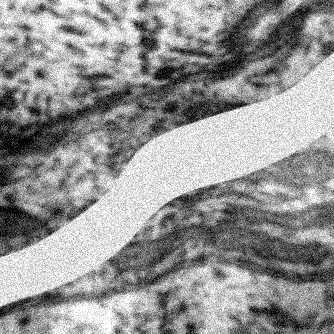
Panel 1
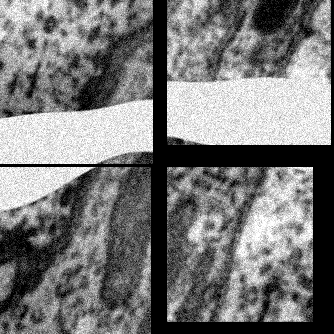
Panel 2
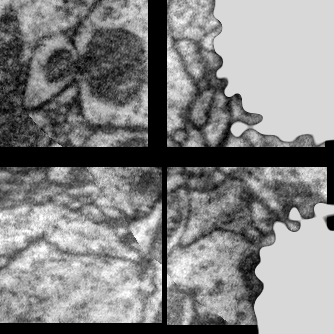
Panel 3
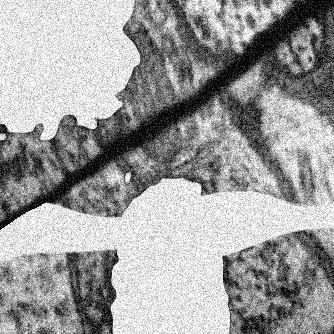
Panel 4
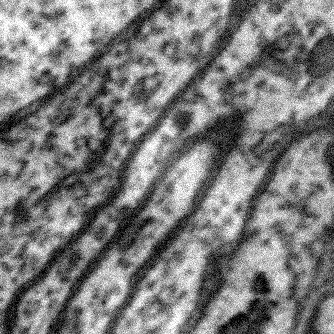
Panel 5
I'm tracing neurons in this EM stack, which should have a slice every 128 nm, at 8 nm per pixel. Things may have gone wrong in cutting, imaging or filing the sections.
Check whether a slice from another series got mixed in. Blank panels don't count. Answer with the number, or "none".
3

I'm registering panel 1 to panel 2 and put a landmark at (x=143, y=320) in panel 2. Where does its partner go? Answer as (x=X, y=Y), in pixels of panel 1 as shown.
(x=326, y=198)

